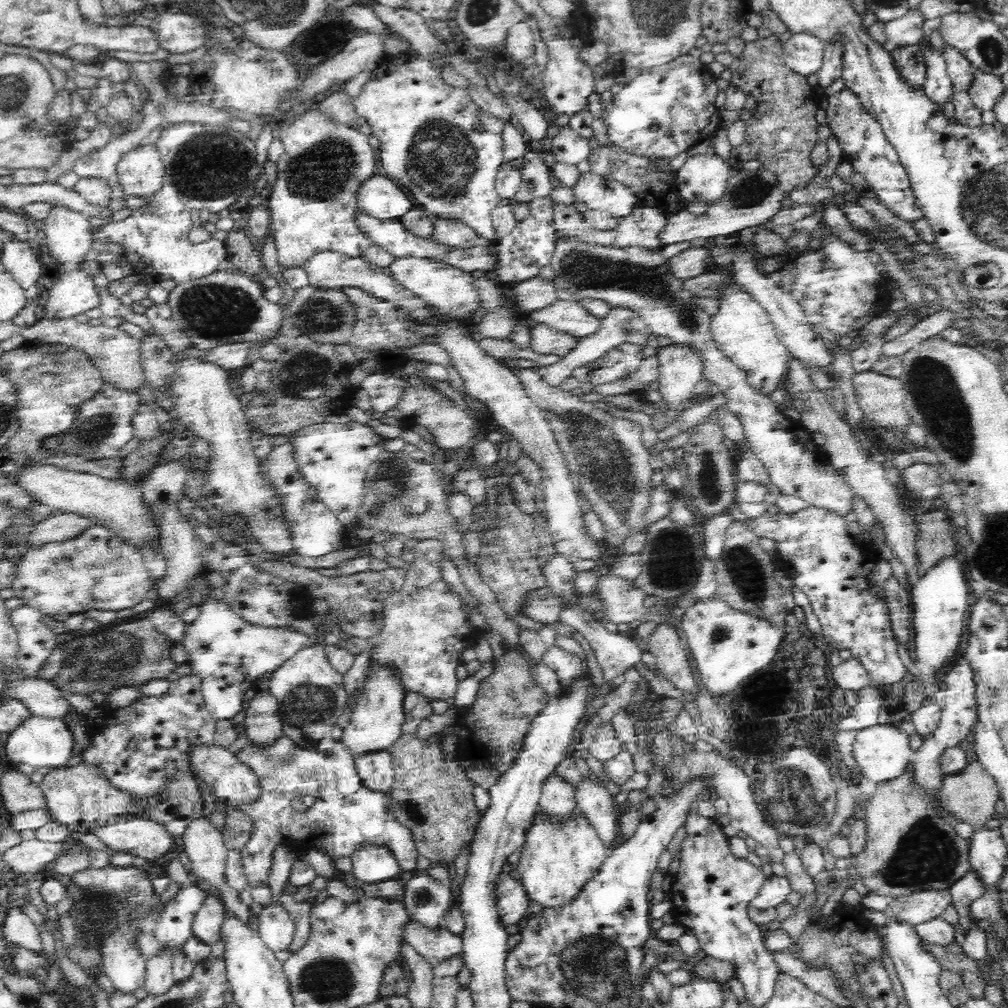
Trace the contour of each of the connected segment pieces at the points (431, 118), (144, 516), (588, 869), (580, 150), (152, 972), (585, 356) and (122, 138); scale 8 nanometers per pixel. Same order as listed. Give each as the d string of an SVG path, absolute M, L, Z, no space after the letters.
M414 49L398 53L396 55L386 56L381 64L371 72L371 80L366 83L361 90L361 93L353 98L355 111L358 117L363 117L369 124L370 132L379 138L380 147L377 151L378 171L390 180L394 180L396 184L402 184L410 190L410 195L414 194L414 198L418 200L420 206L418 208L425 211L428 218L431 219L456 219L473 228L480 236L486 238L491 243L495 243L496 233L492 222L492 212L501 201L500 195L496 188L496 175L499 173L499 168L504 162L504 141L503 128L505 121L501 118L496 118L482 108L470 101L470 95L463 88L454 88L442 81L441 69L436 68L432 61L420 58Z
M30 461L22 466L20 470L20 478L18 478L18 485L22 486L26 492L30 493L34 500L42 503L56 512L84 515L86 518L92 518L96 525L108 527L110 530L116 531L120 538L129 540L132 544L138 546L141 550L140 544L144 540L150 540L159 529L152 523L152 519L148 517L148 505L142 501L140 495L140 484L122 481L120 479L107 479L102 476L94 475L86 472L78 472L72 470L60 470L52 464L36 464L30 465Z
M577 810L574 818L564 826L549 824L546 816L536 814L536 826L528 832L524 846L521 846L516 875L521 880L528 899L540 904L542 909L562 909L576 902L584 884L592 881L608 852L593 832L585 817Z
M566 125L559 128L557 135L553 138L549 155L558 163L570 166L585 163L590 153L588 141L579 137L569 125Z
M162 952L145 964L144 990L152 996L166 994L176 984L173 977L172 953Z
M612 307L607 316L601 320L600 327L594 334L580 339L577 346L569 354L562 357L556 364L543 366L537 370L542 375L542 380L545 380L552 386L558 386L561 382L564 382L568 376L571 376L570 372L572 372L574 368L586 366L622 344L634 344L644 350L645 346L648 346L649 334L650 332L647 330L644 319L632 311L632 309L626 307Z
M158 110L144 116L135 129L112 138L102 148L92 150L90 154L82 153L72 173L78 174L81 179L103 179L111 187L111 198L114 201L124 199L126 194L117 181L117 164L125 152L142 145L142 140L160 124L163 123Z

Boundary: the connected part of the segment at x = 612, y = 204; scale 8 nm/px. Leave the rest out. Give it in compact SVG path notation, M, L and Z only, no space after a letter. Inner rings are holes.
M591 170L580 175L572 190L578 202L586 204L586 208L605 212L617 219L624 218L638 205L637 196L625 184Z

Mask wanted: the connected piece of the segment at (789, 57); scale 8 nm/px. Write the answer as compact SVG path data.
M793 33L783 44L785 65L800 77L822 68L825 42L813 34Z

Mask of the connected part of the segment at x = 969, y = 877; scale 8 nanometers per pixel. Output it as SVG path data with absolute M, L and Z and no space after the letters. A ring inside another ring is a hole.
M972 868L949 890L952 904L957 908L960 926L965 932L976 924L972 919L971 904L984 894L984 884Z

